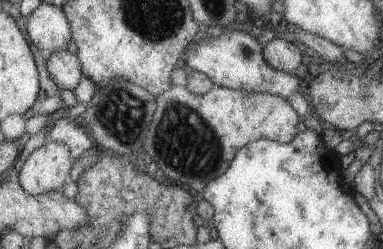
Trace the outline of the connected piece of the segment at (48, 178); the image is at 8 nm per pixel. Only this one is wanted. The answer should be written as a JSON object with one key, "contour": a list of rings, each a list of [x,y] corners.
{"contour":[[[48,139],[23,164],[19,173],[20,184],[33,195],[62,190],[70,182],[72,164],[74,159],[68,144]]]}

